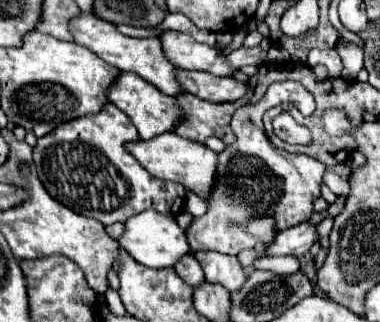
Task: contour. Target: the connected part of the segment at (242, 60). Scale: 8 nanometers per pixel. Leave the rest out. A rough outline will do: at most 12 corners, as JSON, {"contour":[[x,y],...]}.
{"contour":[[260,46],[228,54],[230,64],[240,70],[246,64],[264,64],[266,50]]}

